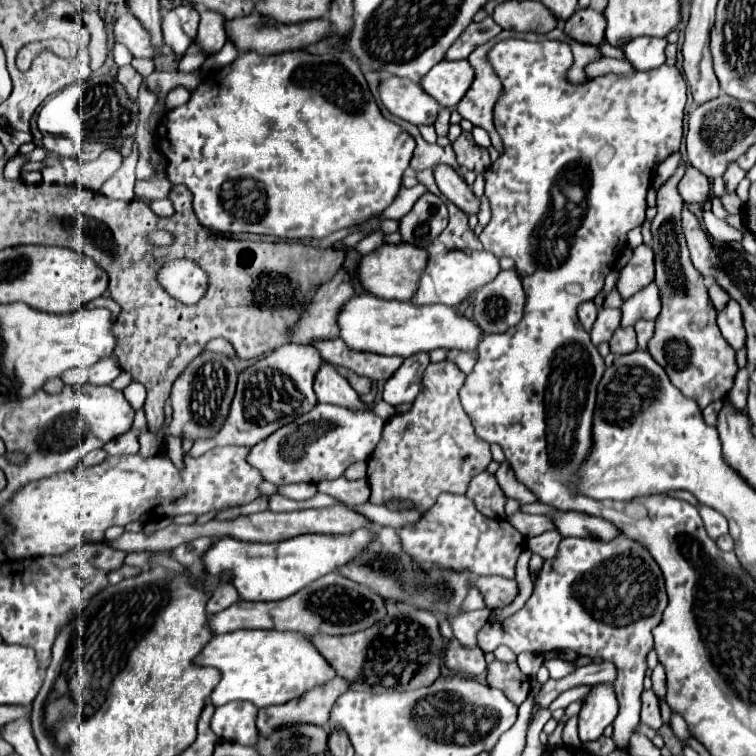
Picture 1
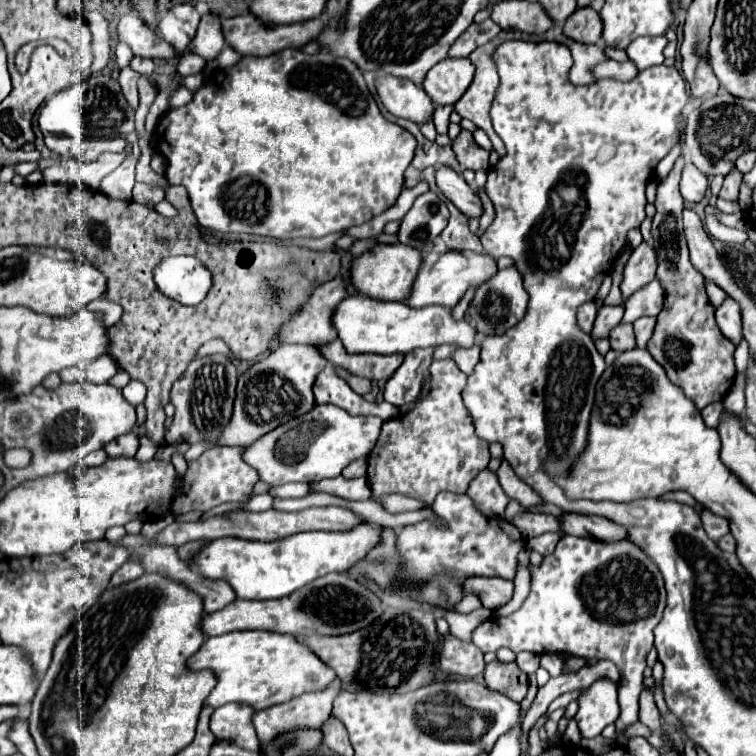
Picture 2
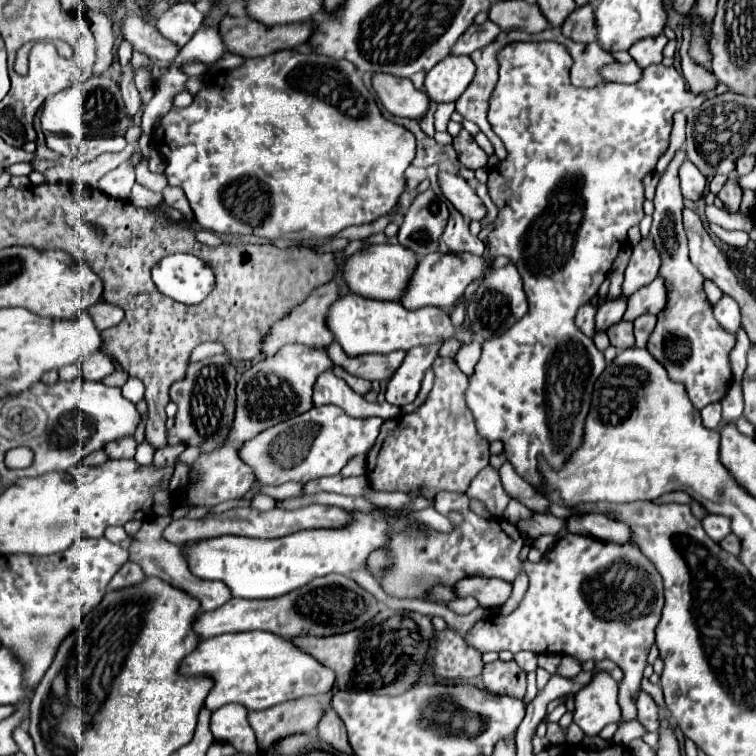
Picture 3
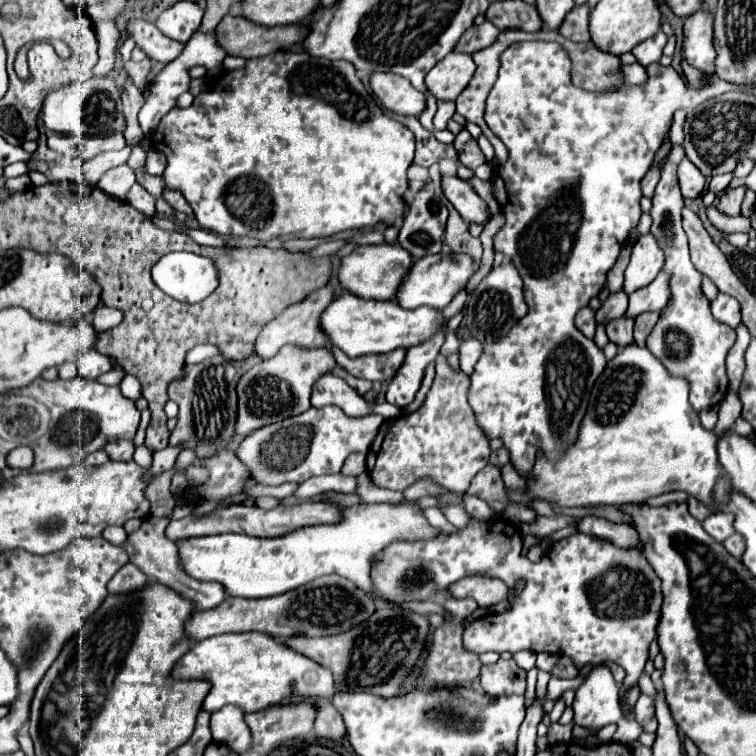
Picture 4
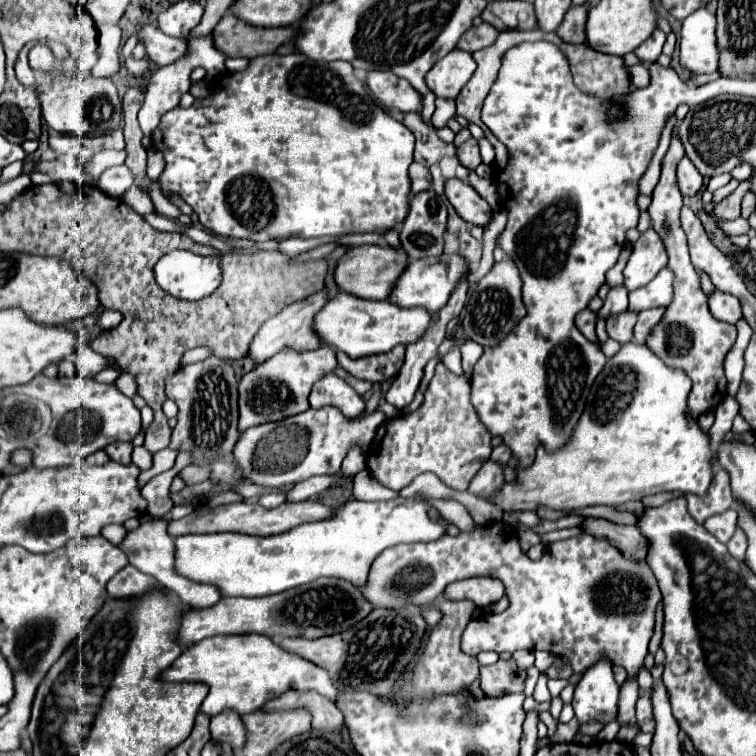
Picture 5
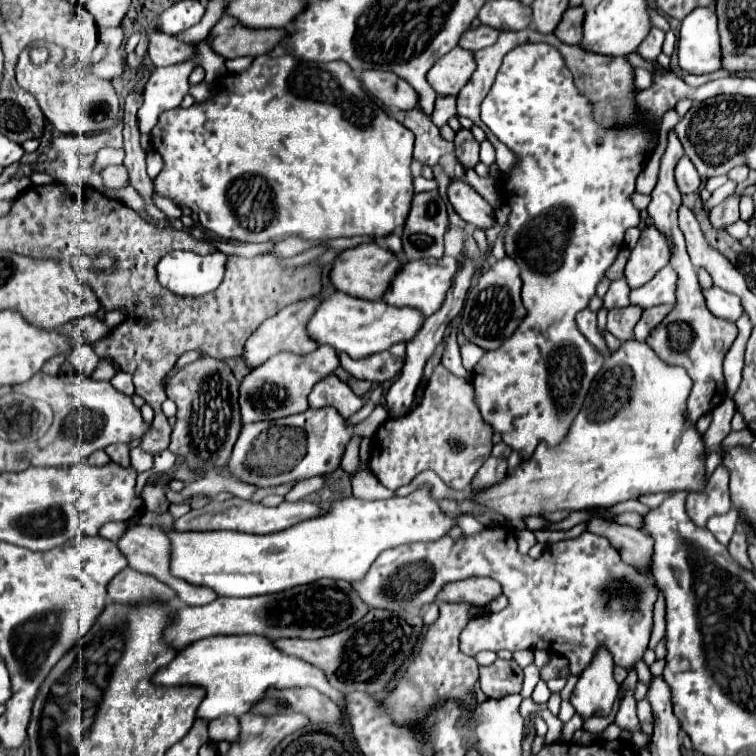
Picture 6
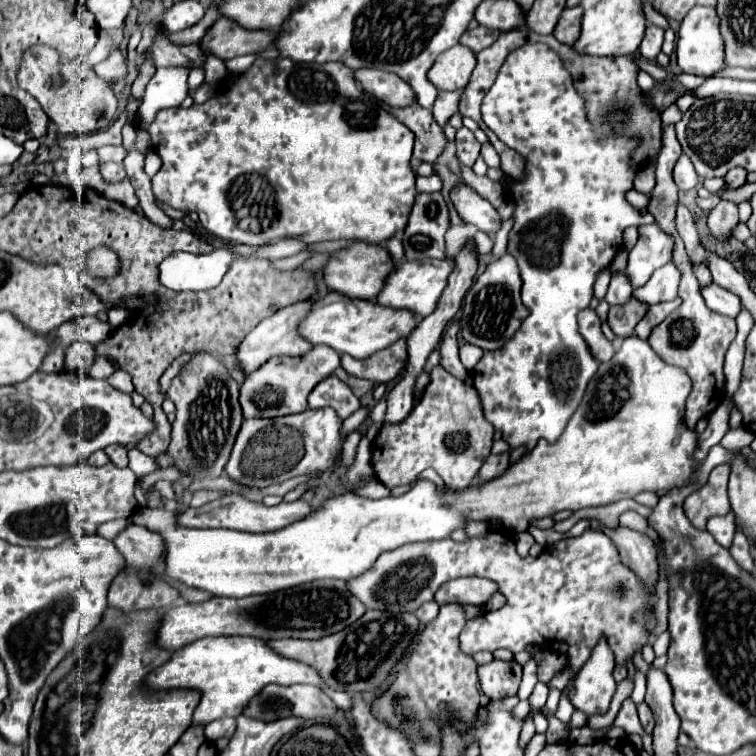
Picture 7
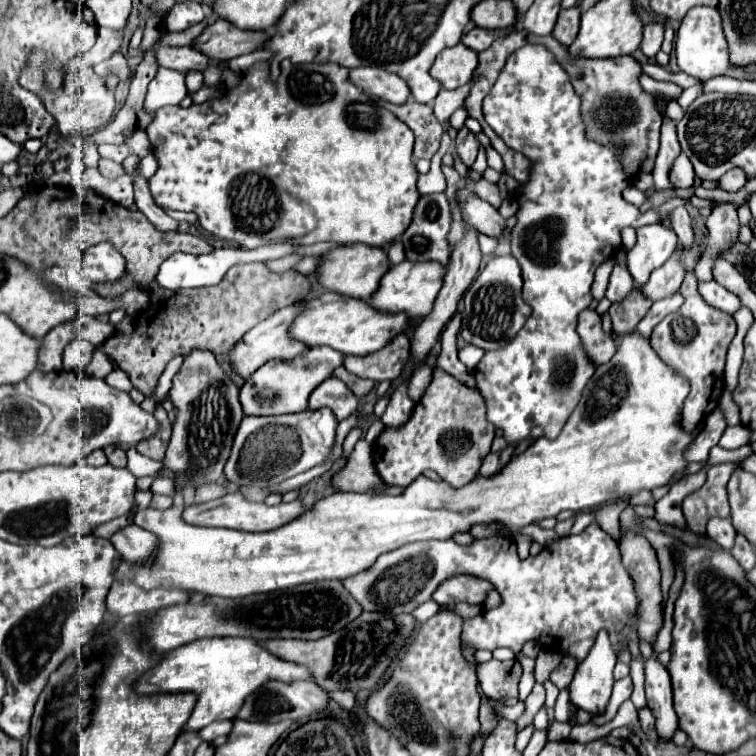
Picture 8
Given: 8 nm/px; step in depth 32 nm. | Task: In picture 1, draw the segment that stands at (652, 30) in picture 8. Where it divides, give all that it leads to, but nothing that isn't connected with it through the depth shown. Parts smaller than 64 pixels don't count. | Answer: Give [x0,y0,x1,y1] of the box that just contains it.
[624,38,666,70]

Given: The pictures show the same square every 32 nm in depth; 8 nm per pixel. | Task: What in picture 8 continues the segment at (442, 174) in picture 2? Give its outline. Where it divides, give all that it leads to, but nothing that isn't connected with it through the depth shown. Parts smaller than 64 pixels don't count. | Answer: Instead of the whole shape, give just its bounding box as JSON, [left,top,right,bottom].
[458,190,506,238]

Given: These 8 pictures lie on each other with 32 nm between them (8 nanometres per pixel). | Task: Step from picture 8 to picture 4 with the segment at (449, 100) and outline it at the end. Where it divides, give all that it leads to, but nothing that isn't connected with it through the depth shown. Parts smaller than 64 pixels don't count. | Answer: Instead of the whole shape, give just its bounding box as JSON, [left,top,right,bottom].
[434,100,456,130]

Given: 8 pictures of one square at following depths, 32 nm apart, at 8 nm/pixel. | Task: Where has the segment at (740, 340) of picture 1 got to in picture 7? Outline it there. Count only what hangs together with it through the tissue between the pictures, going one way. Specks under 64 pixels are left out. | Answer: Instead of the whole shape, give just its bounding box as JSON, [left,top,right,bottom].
[700,282,742,318]

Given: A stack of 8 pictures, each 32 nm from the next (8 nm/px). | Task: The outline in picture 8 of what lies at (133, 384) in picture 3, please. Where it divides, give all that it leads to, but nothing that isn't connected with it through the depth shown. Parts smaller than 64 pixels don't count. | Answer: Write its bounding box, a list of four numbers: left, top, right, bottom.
[106,368,132,392]

